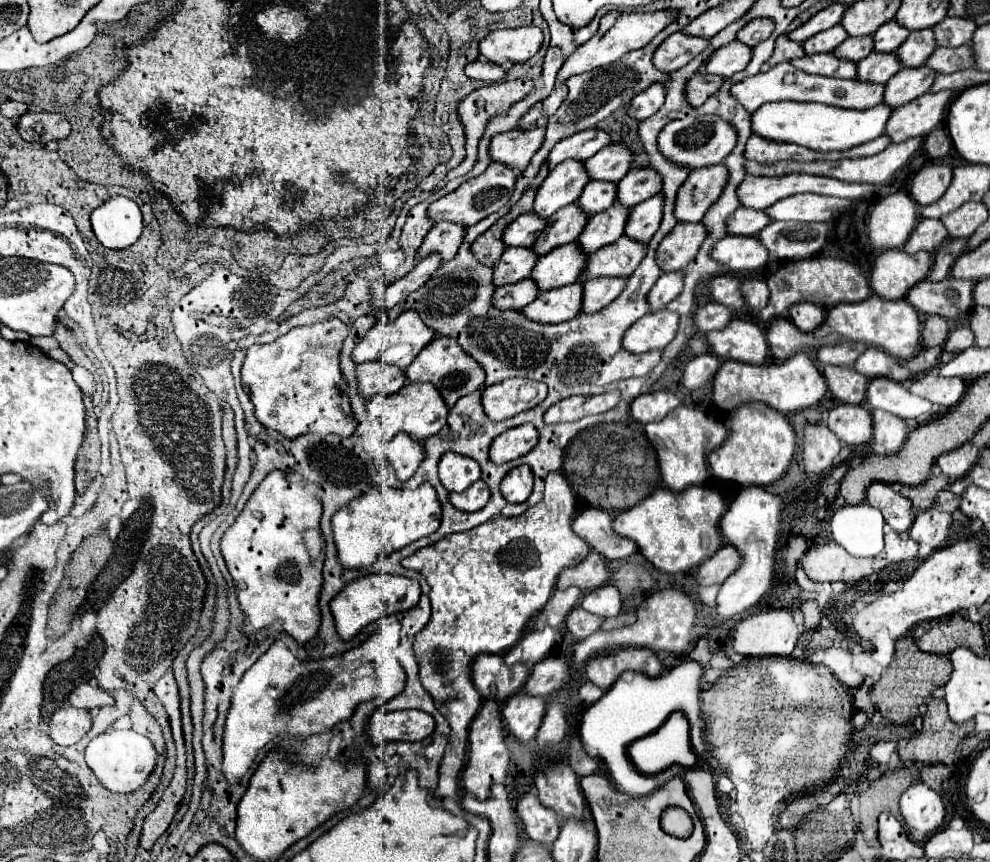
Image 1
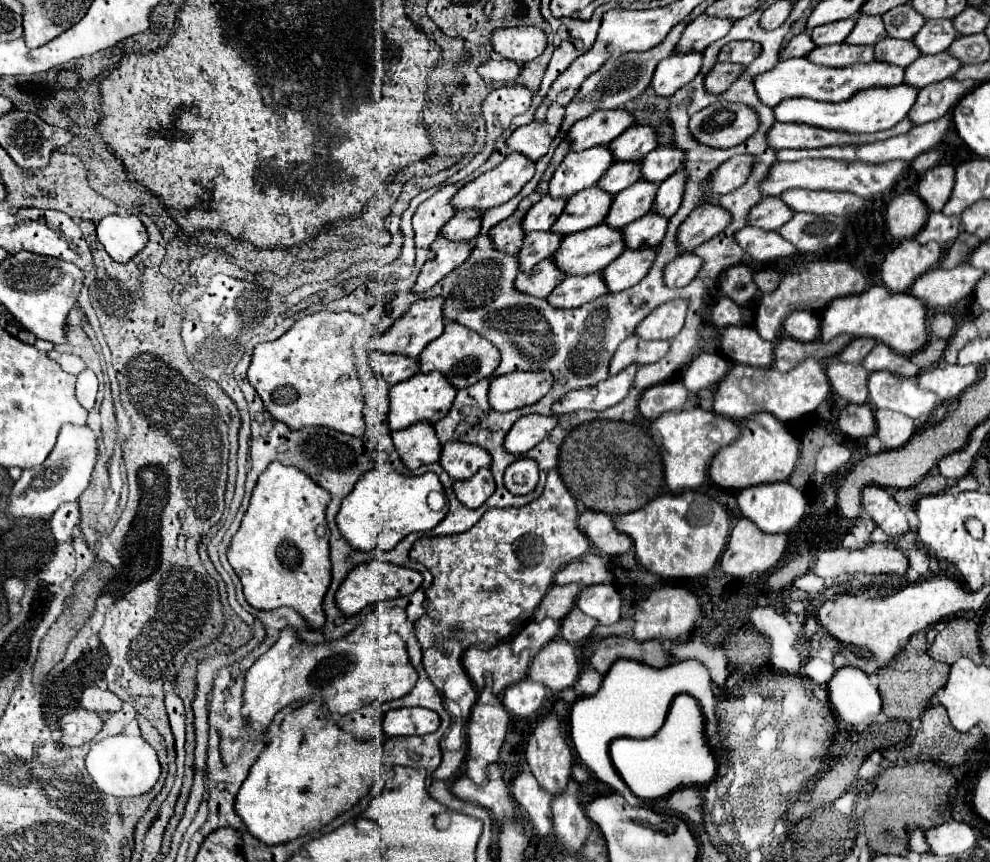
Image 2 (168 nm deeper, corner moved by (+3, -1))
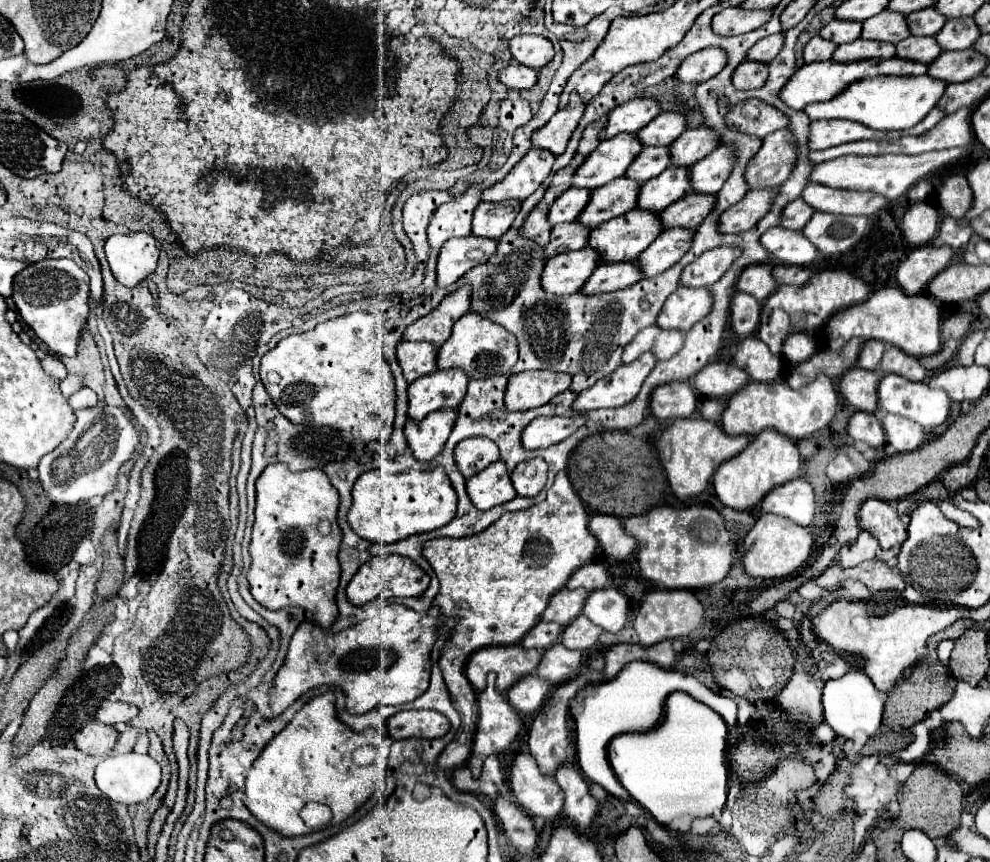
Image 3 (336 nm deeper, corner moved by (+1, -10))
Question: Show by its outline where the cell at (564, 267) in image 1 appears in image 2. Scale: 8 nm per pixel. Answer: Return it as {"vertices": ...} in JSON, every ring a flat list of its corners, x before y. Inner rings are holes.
{"vertices":[[598,224,564,236,560,250,554,254,554,260,560,264,560,268,564,268,566,274,582,276,604,270,624,250,626,244,622,230,610,228,608,224]]}

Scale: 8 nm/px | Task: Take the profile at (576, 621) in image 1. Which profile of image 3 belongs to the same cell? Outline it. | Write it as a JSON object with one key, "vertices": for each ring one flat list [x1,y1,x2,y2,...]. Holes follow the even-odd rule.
{"vertices":[[584,615,576,617,568,627,564,627,564,633,562,633,562,645,566,649,578,649,578,651,584,651,584,649,590,649,598,637,600,637,602,629,598,625,594,625,592,621,588,621]]}

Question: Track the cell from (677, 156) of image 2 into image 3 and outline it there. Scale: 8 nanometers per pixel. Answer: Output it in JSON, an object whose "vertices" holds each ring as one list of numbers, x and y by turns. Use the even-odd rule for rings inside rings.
{"vertices":[[706,127,688,129,684,131,672,145,670,145,670,167,690,167,696,161,704,159,718,147,718,139]]}

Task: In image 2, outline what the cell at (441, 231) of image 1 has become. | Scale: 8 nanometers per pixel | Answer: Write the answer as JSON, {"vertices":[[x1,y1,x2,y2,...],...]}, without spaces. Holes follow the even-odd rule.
{"vertices":[[468,208,456,212,456,216,442,228,440,234,448,236,448,240,474,240,480,234,482,226,482,210]]}

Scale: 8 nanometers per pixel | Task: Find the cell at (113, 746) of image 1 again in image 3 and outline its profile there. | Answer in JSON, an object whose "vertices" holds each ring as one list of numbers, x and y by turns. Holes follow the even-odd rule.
{"vertices":[[122,753,114,757,106,757,96,765,96,785,98,789,112,801,132,805,132,803,142,803,148,801,154,791,160,785,160,765,150,757,150,755,140,755,140,753]]}

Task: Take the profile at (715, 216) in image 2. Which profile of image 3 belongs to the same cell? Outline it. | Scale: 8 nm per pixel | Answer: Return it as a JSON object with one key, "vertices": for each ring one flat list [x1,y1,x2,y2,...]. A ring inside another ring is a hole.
{"vertices":[[776,189,748,191,746,197,738,205,726,209,720,215,718,233,722,233,722,235,744,233,746,229,752,229,756,225,756,221,770,209,774,195,776,195]]}

